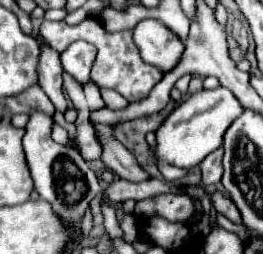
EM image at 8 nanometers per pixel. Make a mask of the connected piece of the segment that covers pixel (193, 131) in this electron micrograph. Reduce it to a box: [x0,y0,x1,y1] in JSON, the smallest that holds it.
[156,86,244,170]

